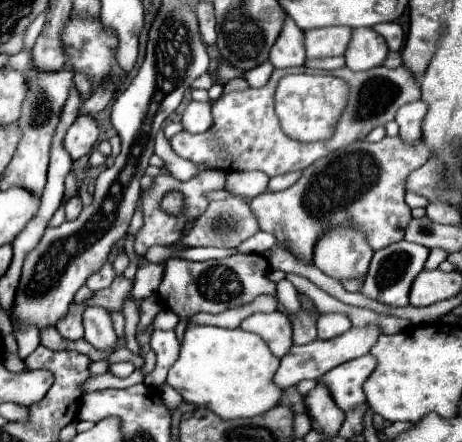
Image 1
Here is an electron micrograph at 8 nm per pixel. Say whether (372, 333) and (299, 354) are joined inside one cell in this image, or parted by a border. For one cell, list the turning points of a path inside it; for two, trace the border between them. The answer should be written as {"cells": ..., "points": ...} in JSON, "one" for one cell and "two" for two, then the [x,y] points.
{"cells":"one","points":[[336,352]]}

